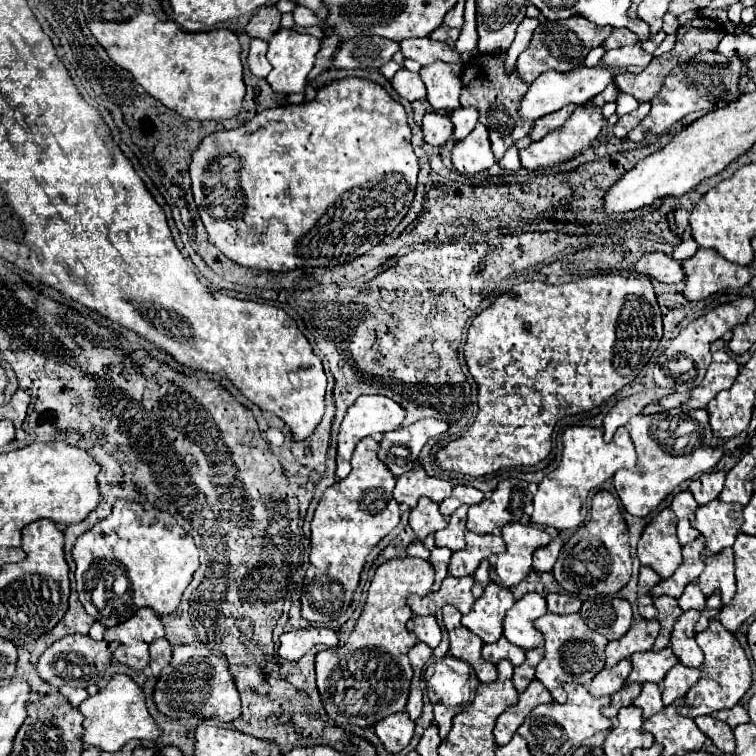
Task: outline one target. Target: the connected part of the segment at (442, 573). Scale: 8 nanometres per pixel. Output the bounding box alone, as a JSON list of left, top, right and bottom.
[430,547,452,591]

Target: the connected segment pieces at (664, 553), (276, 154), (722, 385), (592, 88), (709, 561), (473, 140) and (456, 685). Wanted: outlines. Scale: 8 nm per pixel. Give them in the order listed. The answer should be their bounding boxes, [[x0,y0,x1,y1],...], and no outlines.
[[638,509,682,579],[190,77,418,272],[686,339,738,409],[520,67,614,121],[696,549,736,605],[452,125,496,175],[424,657,478,739]]

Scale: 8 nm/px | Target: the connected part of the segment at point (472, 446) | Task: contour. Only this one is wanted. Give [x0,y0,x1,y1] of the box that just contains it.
[434,273,662,477]

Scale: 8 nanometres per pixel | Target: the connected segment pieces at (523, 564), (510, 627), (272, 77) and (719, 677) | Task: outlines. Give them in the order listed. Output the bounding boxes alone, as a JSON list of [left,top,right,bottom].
[[490,525,550,587],[504,593,546,651],[266,29,320,95],[686,619,752,719]]

